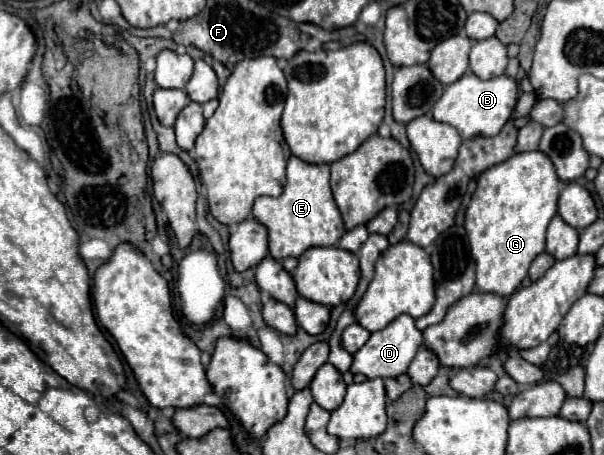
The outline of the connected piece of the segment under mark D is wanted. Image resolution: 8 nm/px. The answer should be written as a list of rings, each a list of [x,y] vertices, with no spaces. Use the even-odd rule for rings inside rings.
[[[401,314],[391,324],[387,324],[383,330],[373,332],[371,338],[367,340],[367,344],[359,352],[355,352],[351,372],[365,374],[367,378],[377,378],[377,376],[395,378],[399,374],[405,374],[421,344],[423,344],[423,334],[421,334],[421,330],[415,328],[415,320],[407,314]]]

